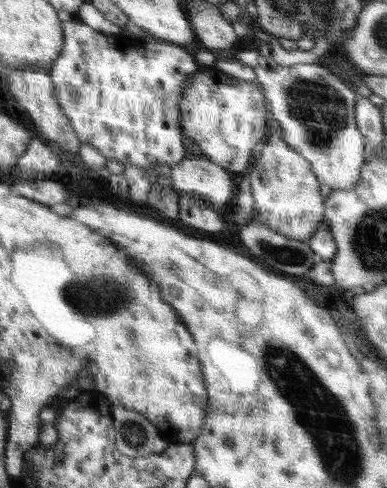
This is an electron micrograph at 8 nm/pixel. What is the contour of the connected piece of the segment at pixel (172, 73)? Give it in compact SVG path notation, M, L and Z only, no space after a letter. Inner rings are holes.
M76 17L70 21L65 21L63 23L63 30L64 45L61 48L60 56L57 57L52 68L48 71L48 75L51 77L55 86L58 104L68 116L70 124L73 126L74 132L77 134L81 143L88 143L96 147L107 160L115 159L115 161L119 161L119 163L123 163L125 166L137 166L145 168L149 172L152 171L151 167L155 164L161 165L166 163L170 167L173 167L176 163L179 163L185 157L185 145L181 136L182 125L180 124L180 107L178 105L182 98L184 85L188 84L190 79L193 79L193 75L198 70L196 58L191 56L192 54L187 52L182 45L160 40L159 38L151 38L146 42L141 41L140 45L131 45L131 49L128 51L120 45L115 34L101 33L99 30L89 27L89 25L83 23Z

